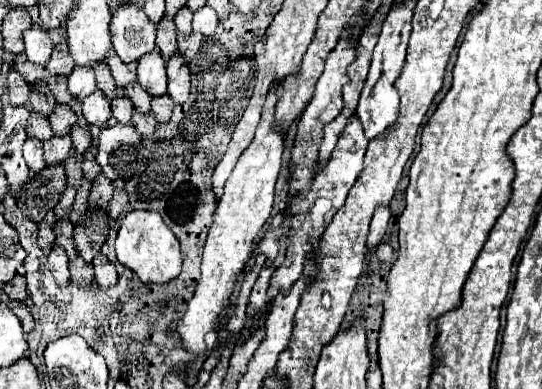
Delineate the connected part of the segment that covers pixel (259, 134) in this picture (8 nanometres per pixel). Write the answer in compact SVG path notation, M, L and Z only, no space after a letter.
M274 84L266 96L266 104L262 110L262 120L256 128L256 136L252 144L244 150L240 156L234 172L226 180L224 194L218 200L214 220L206 238L204 256L202 256L202 276L198 280L196 292L192 300L188 302L188 310L184 318L178 324L178 332L182 336L182 344L186 350L194 352L196 356L206 352L204 336L212 330L216 330L216 322L220 316L226 314L228 298L234 290L234 282L238 274L244 270L252 250L254 250L254 238L268 220L272 212L272 200L274 200L274 184L278 180L280 164L282 164L282 152L284 152L284 130L280 130L274 124L274 108L278 102L278 90L280 86Z

